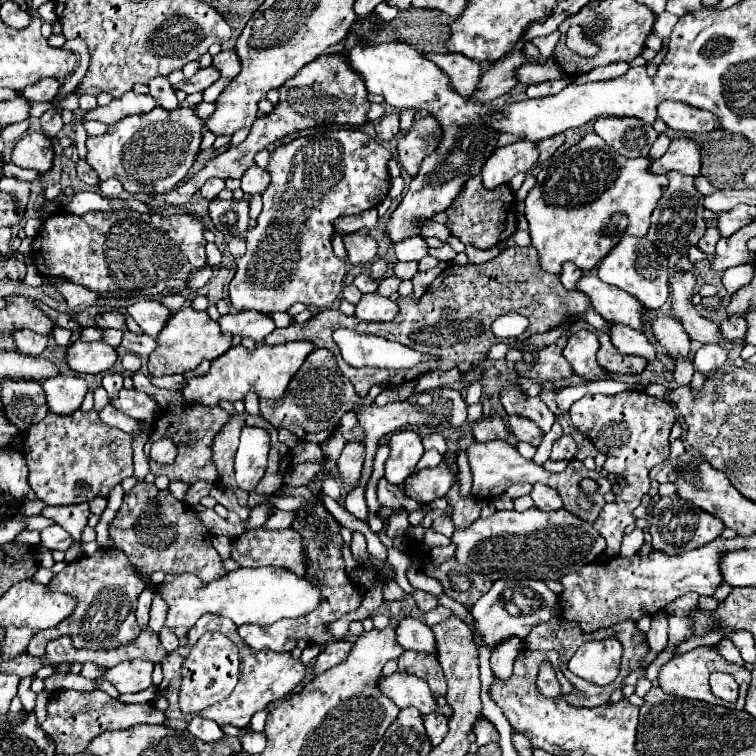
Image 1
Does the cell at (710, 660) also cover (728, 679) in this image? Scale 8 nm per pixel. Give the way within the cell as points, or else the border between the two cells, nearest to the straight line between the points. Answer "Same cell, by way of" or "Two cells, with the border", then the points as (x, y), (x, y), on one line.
Two cells, with the border (738, 697), (739, 684), (732, 674), (725, 671), (715, 671), (709, 677)

